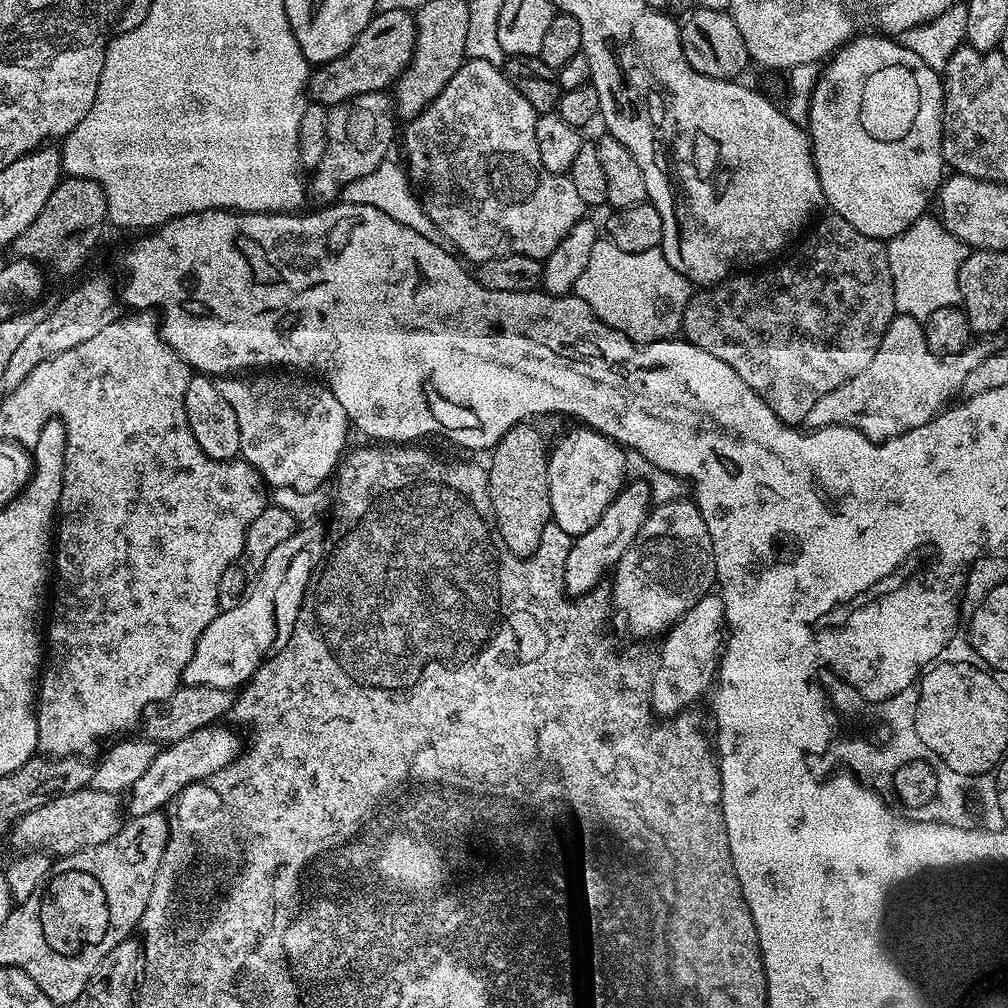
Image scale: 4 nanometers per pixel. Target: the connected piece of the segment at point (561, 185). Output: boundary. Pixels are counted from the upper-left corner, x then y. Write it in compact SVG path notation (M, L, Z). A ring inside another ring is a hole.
M468 58L458 74L446 82L442 94L431 100L417 116L411 117L405 128L403 125L402 144L404 140L408 151L406 171L413 181L419 184L420 180L424 187L422 203L426 214L435 222L441 237L449 240L447 243L465 261L473 260L473 265L510 254L543 261L554 246L570 234L573 226L585 219L586 206L582 198L578 198L571 175L559 176L542 166L536 137L537 115L497 65Z

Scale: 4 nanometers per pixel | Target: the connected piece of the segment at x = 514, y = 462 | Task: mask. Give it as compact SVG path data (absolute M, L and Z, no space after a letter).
M521 422L516 424L505 436L491 449L492 461L486 464L488 473L488 497L492 503L492 513L496 519L496 531L499 532L502 542L515 556L531 556L540 544L542 530L552 519L550 506L550 486L546 478L548 469L549 449L544 448L544 436L535 428L535 423Z

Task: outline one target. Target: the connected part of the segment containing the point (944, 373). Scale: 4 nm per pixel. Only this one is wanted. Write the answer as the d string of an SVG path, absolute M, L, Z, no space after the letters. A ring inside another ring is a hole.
M897 314L878 346L878 354L874 354L874 362L870 362L858 378L850 378L850 382L838 386L838 390L822 394L822 398L810 406L804 424L809 429L844 424L877 442L901 436L906 430L930 422L949 407L951 396L963 389L966 374L978 370L993 351L993 345L973 342L965 352L935 356L930 346L926 346L923 323L912 316Z

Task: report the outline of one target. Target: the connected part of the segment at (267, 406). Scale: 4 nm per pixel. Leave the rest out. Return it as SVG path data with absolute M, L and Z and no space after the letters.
M252 374L249 380L244 378L224 378L219 381L222 398L230 402L234 415L238 418L238 438L240 439L240 456L256 473L263 478L265 485L272 488L289 488L309 492L323 485L323 480L333 475L342 463L348 444L350 425L346 410L338 398L334 398L332 389L312 378L296 374L291 375Z

